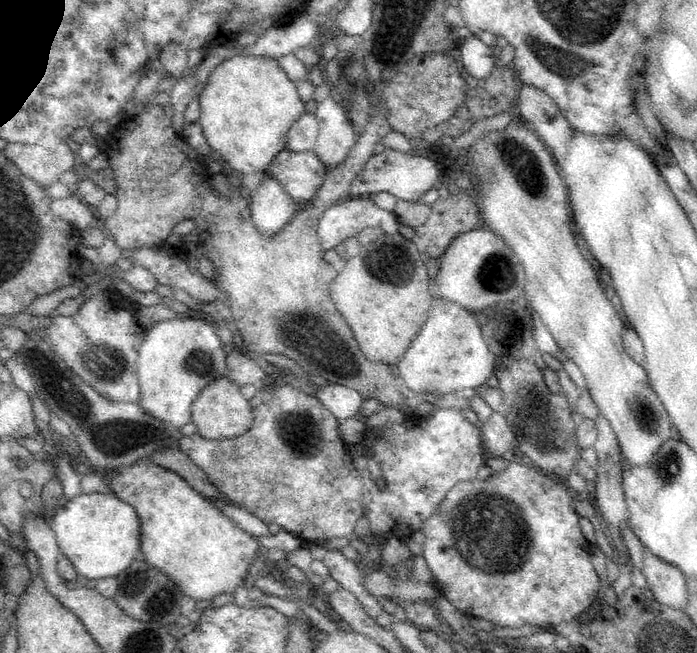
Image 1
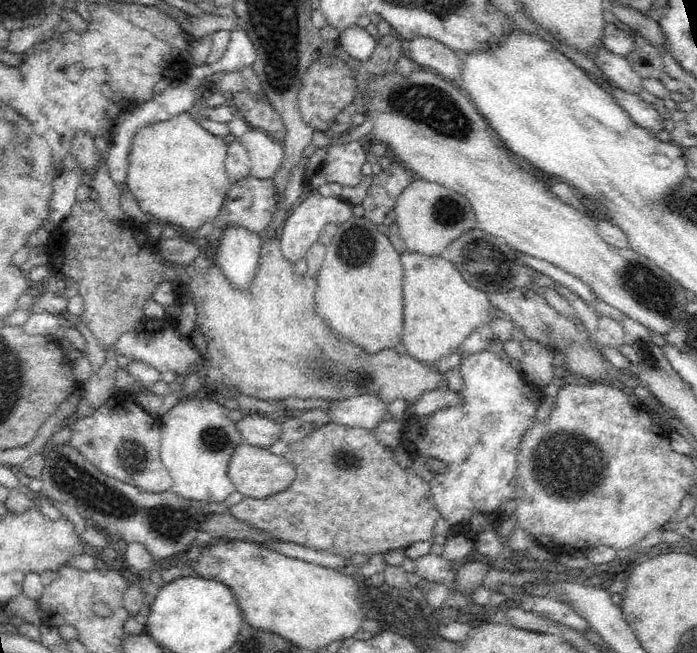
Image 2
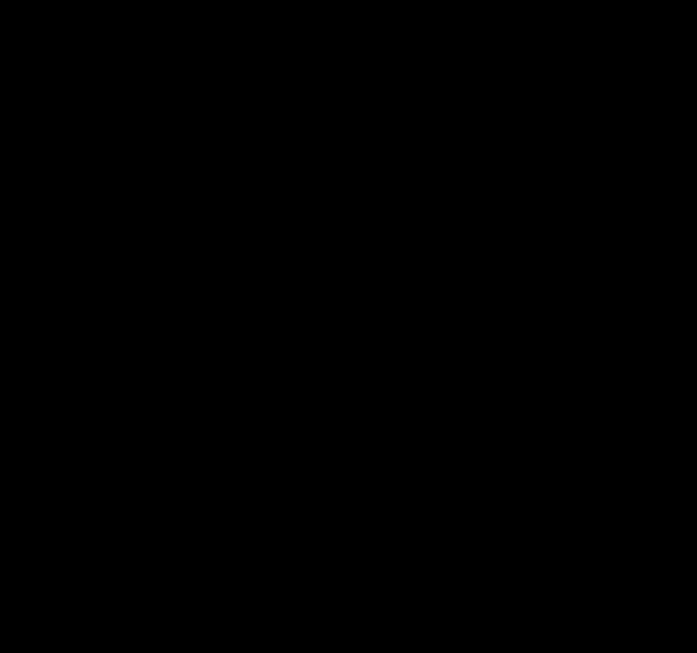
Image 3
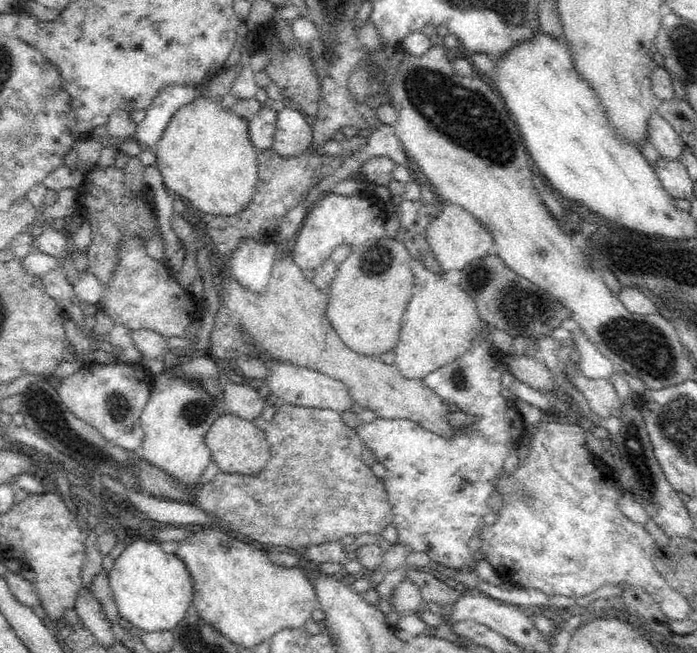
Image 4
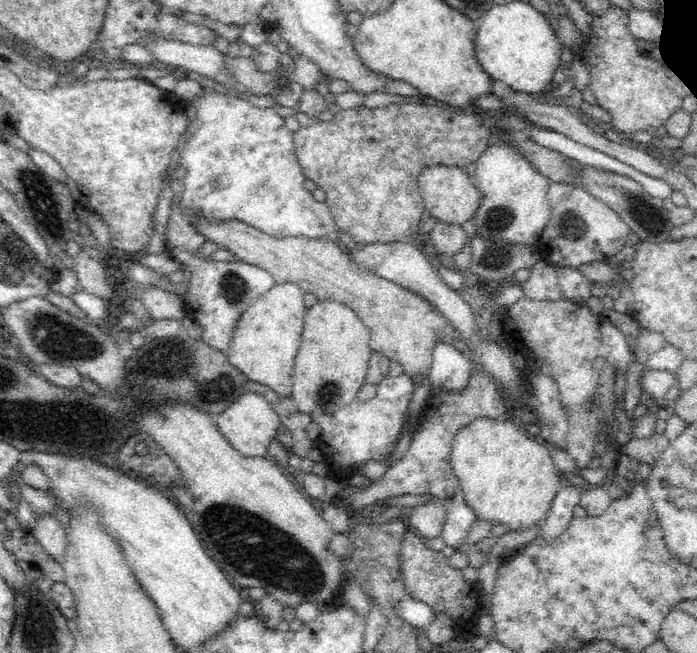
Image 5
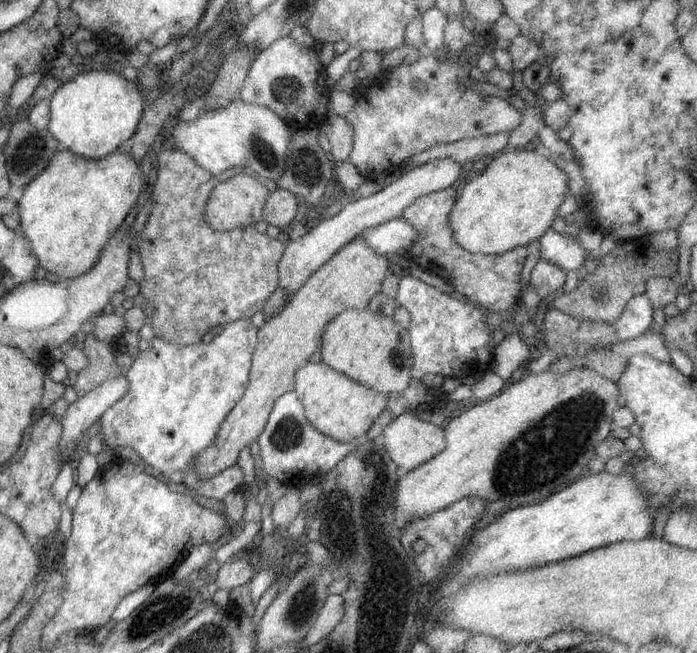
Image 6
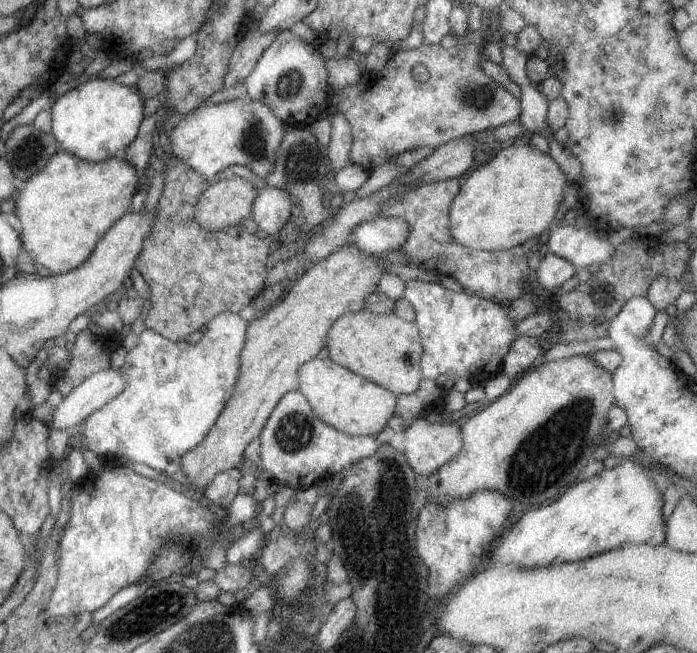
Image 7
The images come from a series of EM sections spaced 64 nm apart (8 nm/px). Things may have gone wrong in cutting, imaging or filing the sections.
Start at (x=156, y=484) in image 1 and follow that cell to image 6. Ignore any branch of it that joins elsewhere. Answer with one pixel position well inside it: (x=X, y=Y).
(x=66, y=214)

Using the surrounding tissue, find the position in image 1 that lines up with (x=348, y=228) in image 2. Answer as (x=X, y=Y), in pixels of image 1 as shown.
(x=388, y=245)

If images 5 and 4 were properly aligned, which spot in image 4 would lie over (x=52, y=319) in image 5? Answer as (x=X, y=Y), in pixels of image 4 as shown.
(x=642, y=363)

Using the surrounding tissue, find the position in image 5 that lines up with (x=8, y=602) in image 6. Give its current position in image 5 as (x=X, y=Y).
(x=29, y=32)

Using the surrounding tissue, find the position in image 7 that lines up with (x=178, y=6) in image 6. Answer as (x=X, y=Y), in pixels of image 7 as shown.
(x=183, y=9)

